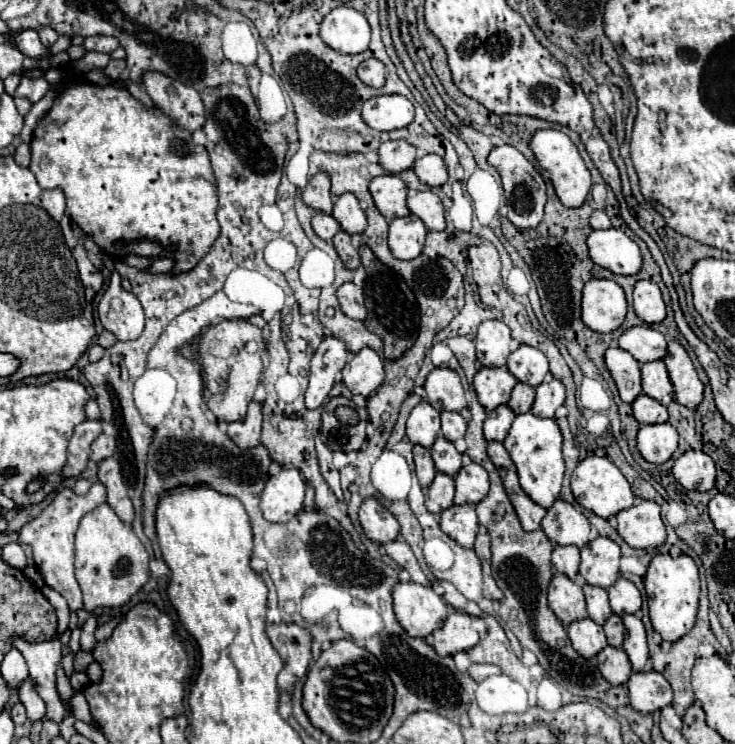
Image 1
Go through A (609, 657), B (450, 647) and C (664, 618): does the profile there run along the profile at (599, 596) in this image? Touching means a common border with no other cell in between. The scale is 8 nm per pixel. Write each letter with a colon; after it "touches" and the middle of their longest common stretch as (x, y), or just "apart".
A: apart
B: apart
C: apart

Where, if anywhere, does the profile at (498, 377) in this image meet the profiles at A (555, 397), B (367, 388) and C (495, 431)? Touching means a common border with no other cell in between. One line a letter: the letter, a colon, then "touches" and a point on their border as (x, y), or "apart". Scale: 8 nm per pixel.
A: apart
B: apart
C: touches (496, 407)

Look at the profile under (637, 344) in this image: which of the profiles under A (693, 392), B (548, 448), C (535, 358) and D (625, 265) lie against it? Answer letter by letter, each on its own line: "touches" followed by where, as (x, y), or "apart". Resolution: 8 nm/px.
A: touches (666, 350)
B: apart
C: apart
D: apart

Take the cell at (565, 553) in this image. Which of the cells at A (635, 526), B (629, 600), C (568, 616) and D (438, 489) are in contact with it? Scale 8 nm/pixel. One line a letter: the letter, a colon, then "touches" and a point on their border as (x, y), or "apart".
A: apart
B: apart
C: touches (566, 576)
D: apart

